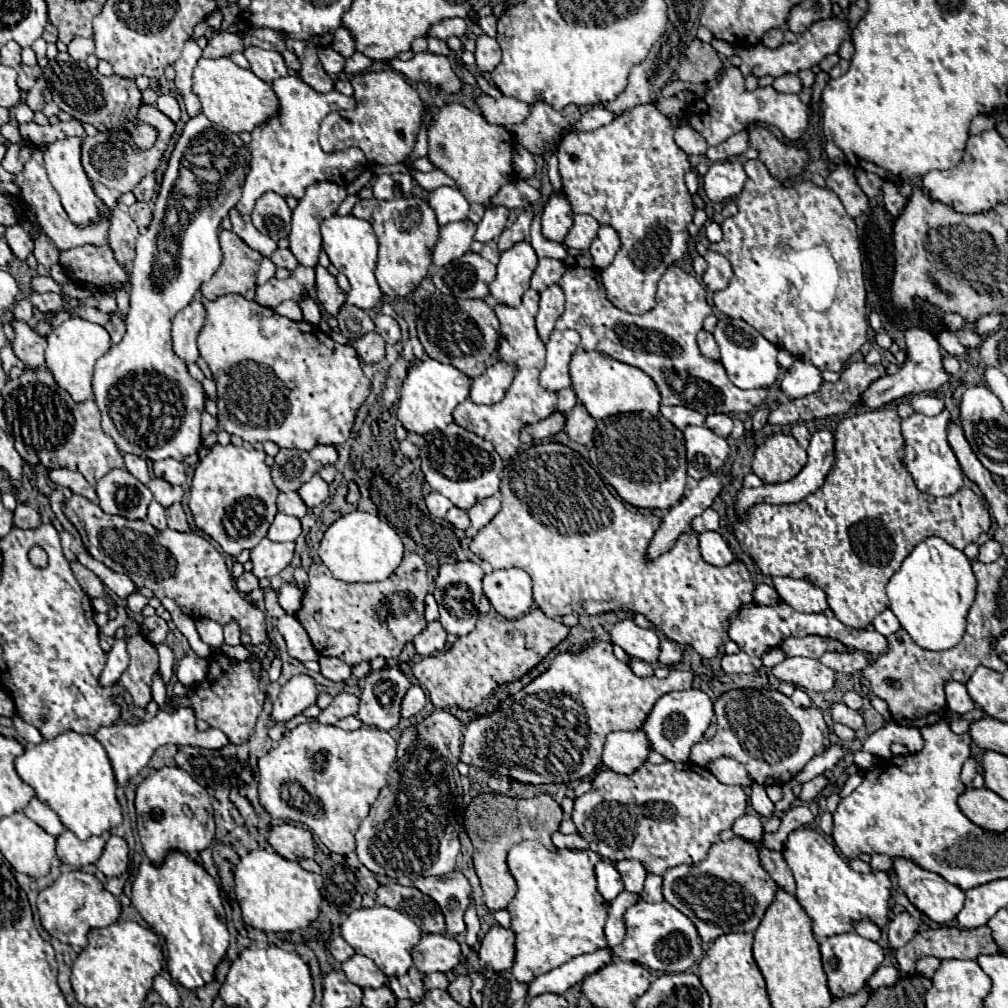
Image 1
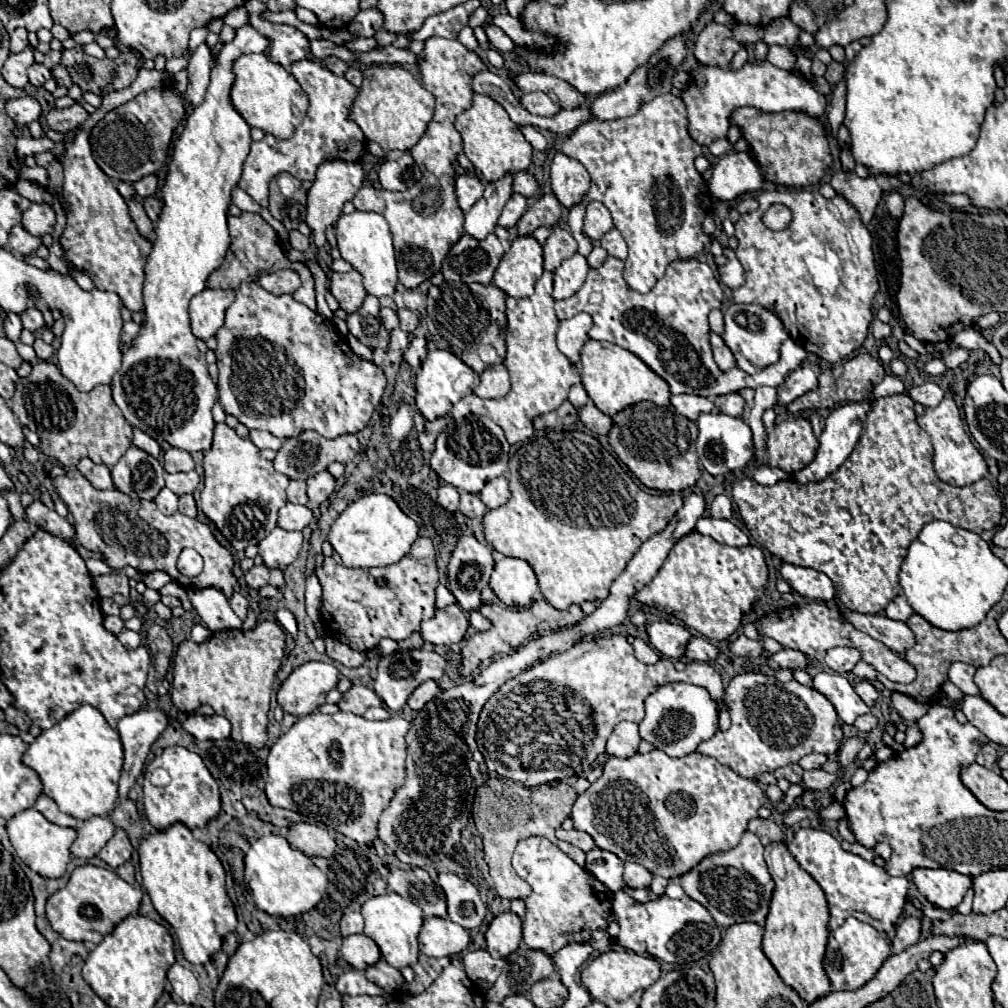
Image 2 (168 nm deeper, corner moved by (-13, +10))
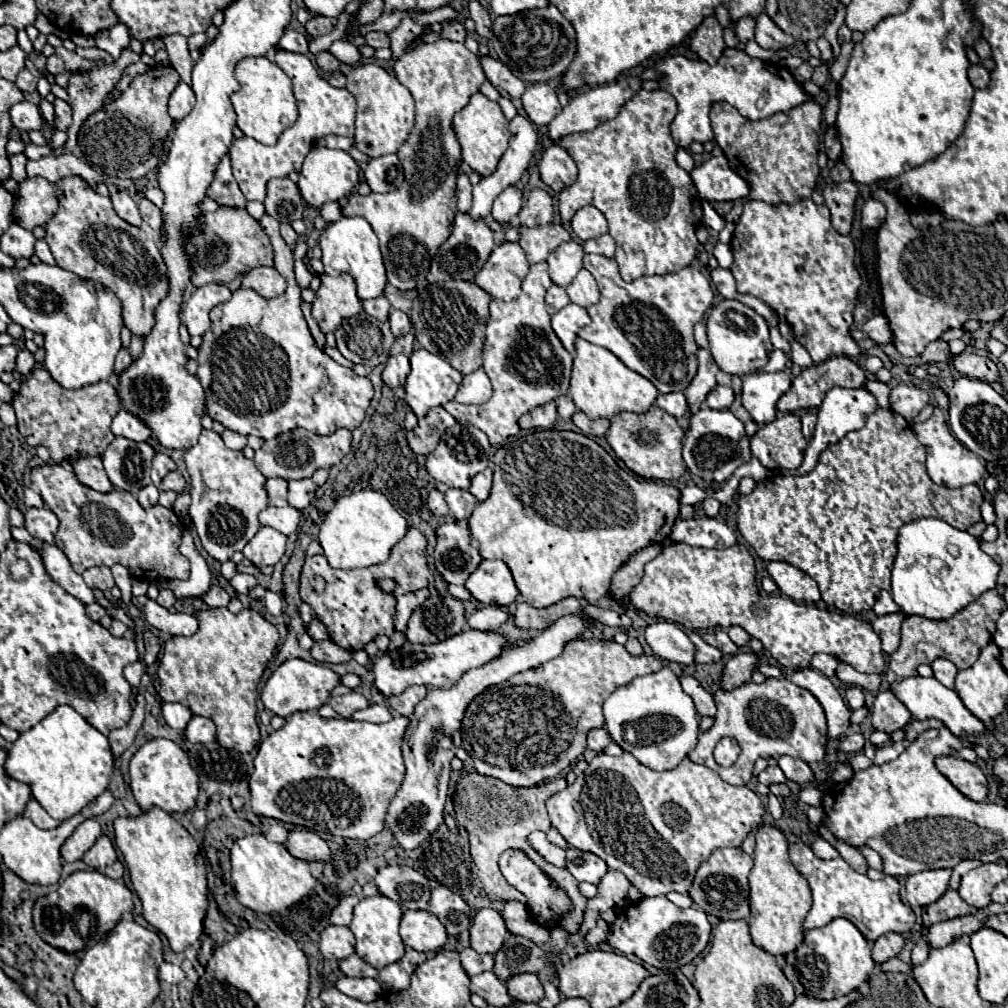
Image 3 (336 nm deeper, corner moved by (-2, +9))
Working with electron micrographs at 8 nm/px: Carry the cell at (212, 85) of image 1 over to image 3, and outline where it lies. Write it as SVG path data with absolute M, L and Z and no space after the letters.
M246 57L238 61L234 75L240 83L240 89L234 91L230 101L238 115L238 127L244 131L244 135L264 145L274 145L280 133L288 129L288 125L294 125L298 117L298 105L288 75L266 57Z

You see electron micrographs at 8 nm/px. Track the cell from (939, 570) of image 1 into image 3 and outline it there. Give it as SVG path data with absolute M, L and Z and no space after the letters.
M916 519L898 531L898 555L892 567L892 597L906 615L920 615L932 621L954 617L974 603L984 591L996 587L1000 567L980 549L980 541L966 531L958 531L940 519Z

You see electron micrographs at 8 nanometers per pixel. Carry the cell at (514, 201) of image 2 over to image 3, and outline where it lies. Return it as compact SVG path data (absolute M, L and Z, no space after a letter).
M508 187L504 189L504 193L500 193L500 197L496 197L492 205L492 217L500 225L506 225L514 221L520 207L522 207L522 191L518 187Z

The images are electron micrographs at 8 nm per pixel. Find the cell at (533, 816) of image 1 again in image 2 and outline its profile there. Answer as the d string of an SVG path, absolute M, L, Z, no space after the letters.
M489 778L477 788L471 814L477 830L483 836L483 852L487 854L487 866L495 882L495 890L501 898L515 900L515 898L527 898L531 894L529 884L523 882L511 866L511 856L517 842L529 836L545 836L551 842L557 842L557 848L563 850L575 864L583 868L585 852L555 838L555 830L561 826L565 818L569 818L571 804L575 802L575 798L577 792L565 782L555 782L555 786L543 784L537 788L525 788L507 778Z

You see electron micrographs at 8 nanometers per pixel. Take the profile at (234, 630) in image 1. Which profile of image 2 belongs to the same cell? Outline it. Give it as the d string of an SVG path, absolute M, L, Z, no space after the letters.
M235 592L231 598L229 598L229 606L231 606L231 610L241 618L241 620L245 620L245 614L247 614L247 600L245 600L245 596L243 594L239 594L239 592Z

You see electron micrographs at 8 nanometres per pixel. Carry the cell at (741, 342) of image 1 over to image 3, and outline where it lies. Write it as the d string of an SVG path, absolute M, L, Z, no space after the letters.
M722 301L718 303L708 319L708 341L712 357L716 359L718 367L732 375L748 375L758 369L762 369L768 363L768 353L772 351L772 345L768 343L768 325L766 321L754 313L750 307L742 305L740 301Z

